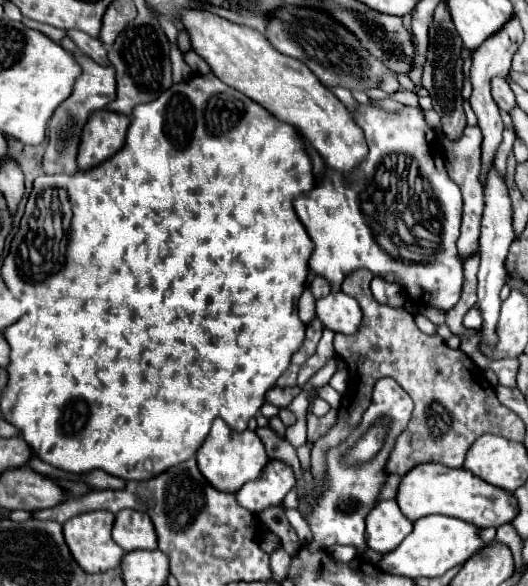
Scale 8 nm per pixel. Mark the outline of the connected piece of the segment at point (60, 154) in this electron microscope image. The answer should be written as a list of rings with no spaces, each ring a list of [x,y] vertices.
[[[74,53],[74,57],[80,61],[82,65],[82,75],[78,77],[72,95],[54,111],[52,119],[50,119],[50,137],[48,137],[48,147],[44,151],[42,157],[42,169],[46,175],[56,175],[56,173],[66,173],[72,175],[78,171],[78,163],[76,163],[76,155],[78,155],[78,145],[80,145],[80,137],[82,137],[82,129],[88,121],[88,117],[94,111],[104,109],[108,103],[112,103],[116,99],[116,79],[114,79],[114,67],[100,67],[94,65],[94,61],[90,61],[88,57],[84,57],[82,53]]]

